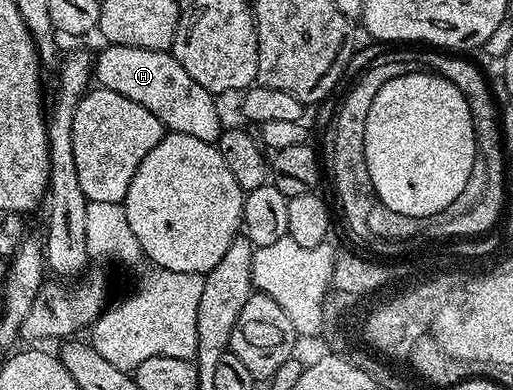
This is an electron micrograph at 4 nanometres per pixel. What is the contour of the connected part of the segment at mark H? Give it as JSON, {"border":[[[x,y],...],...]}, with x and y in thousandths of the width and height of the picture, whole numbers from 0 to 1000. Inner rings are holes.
{"border":[[[216,115],[205,126],[181,151],[181,208],[197,228],[234,236],[234,246],[265,256],[265,267],[288,277],[296,297],[310,303],[326,336],[423,367],[437,315],[417,264],[423,262],[419,244],[366,195],[366,185],[359,185],[355,167],[339,151],[337,136]]]}

